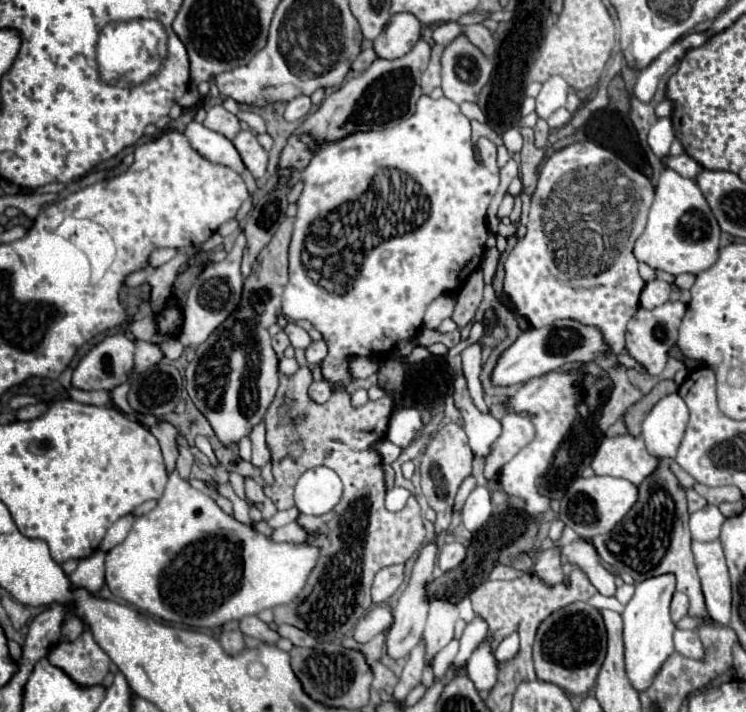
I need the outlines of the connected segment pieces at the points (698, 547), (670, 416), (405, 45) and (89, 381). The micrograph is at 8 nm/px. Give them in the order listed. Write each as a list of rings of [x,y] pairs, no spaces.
[[[720,540],[714,542],[694,542],[692,552],[698,566],[698,576],[702,582],[702,592],[706,598],[706,610],[710,618],[722,626],[730,622],[730,576],[722,552]]]
[[[678,392],[664,396],[644,418],[642,438],[652,456],[676,458],[688,424],[688,406]]]
[[[394,14],[384,32],[374,40],[374,52],[378,58],[396,60],[412,50],[412,44],[420,40],[422,24],[414,14]]]
[[[124,334],[106,336],[76,366],[72,386],[80,390],[114,390],[134,366],[134,342]]]

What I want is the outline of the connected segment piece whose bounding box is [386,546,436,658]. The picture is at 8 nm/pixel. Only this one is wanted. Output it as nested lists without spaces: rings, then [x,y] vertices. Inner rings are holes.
[[[424,546],[420,550],[420,556],[416,560],[416,566],[412,570],[412,578],[404,590],[404,594],[398,600],[398,606],[394,610],[394,622],[388,628],[386,634],[386,654],[390,658],[404,658],[410,654],[412,648],[418,646],[420,638],[422,638],[422,630],[426,624],[426,616],[428,616],[428,604],[426,604],[426,594],[424,594],[424,584],[426,580],[432,580],[432,570],[434,570],[434,556],[436,556],[436,546]]]

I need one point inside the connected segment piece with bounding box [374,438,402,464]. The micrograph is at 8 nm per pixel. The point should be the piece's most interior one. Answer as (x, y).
(388, 452)

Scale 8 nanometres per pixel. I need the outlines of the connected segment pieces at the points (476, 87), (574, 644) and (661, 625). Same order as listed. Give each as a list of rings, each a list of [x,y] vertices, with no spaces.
[[[464,36],[454,40],[442,56],[442,90],[444,96],[456,104],[476,102],[480,90],[486,86],[494,70],[478,48],[472,48]]]
[[[574,602],[556,610],[540,624],[534,642],[534,666],[538,680],[562,686],[570,694],[588,694],[606,656],[606,630],[600,612],[588,602]]]
[[[660,574],[654,578],[646,578],[636,584],[636,592],[632,600],[626,604],[622,612],[624,618],[624,658],[626,672],[636,690],[644,690],[652,684],[656,672],[664,664],[664,660],[674,652],[672,634],[676,630],[670,618],[670,602],[676,592],[676,576]]]

